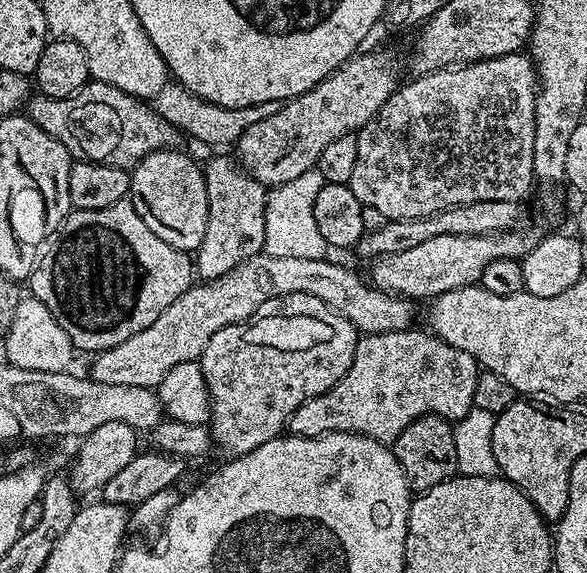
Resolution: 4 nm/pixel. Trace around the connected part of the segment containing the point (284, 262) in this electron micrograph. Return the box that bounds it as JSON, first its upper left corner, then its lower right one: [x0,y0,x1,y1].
[90,253,416,388]

